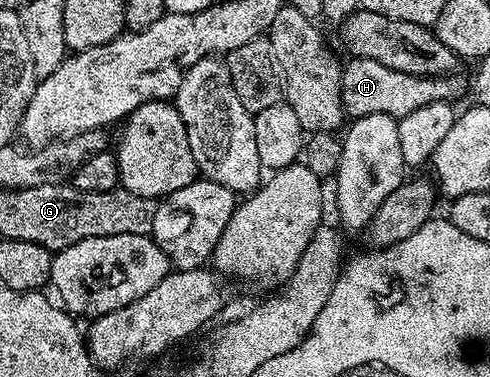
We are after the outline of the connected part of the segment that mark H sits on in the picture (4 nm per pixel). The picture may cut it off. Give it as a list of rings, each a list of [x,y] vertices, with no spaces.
[[[352,58],[343,65],[340,74],[340,89],[345,113],[349,117],[369,116],[370,114],[386,114],[401,117],[410,114],[410,110],[418,110],[418,106],[426,106],[439,100],[451,101],[452,84],[450,79],[441,76],[415,76],[404,74],[402,70],[390,70],[390,66],[382,66],[382,62],[374,62],[370,58]]]

